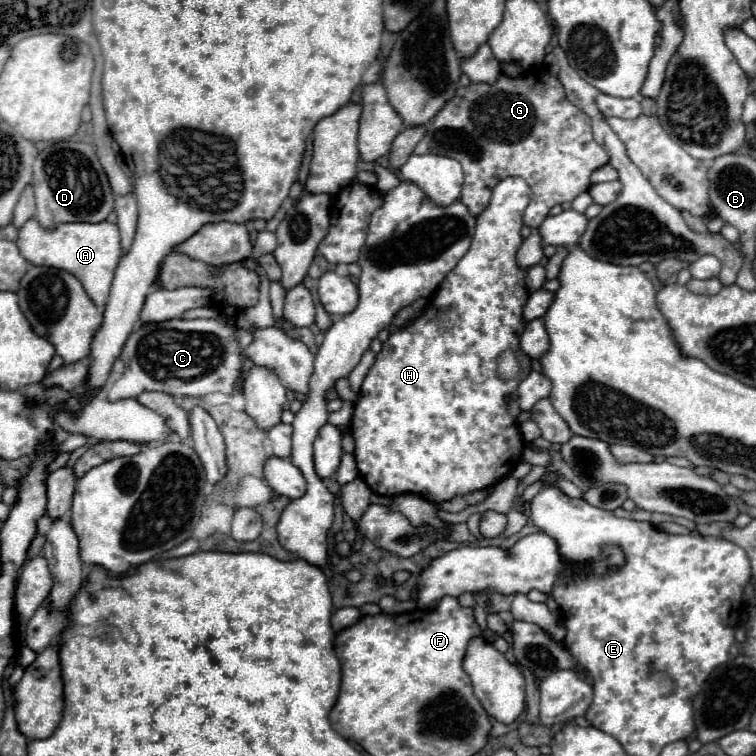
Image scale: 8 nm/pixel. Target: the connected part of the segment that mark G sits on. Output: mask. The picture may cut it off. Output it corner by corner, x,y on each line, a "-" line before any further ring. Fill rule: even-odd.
534,68
515,78
501,74
493,84
479,82
457,88
455,96
427,124
427,132
415,146
415,154
443,154
453,156
457,162
461,162
465,172
461,200
473,216
479,216
487,208
491,190
499,180
509,176
525,178
533,190
533,198
525,210
525,224
533,230
541,226
555,204
573,202
581,192
589,190
591,172
609,162
605,150
593,140
589,116
565,98
563,84
546,68

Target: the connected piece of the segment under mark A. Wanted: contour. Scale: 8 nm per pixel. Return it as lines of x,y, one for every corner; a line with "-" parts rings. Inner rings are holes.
29,220
19,230
17,248
23,254
23,258
35,266
59,268
59,270
67,270
69,274
77,276
77,280
81,280
87,296
97,306
103,308
107,304
111,280
113,280
115,268
121,258
121,238
119,238
117,224
73,222
73,224
59,224
57,228
53,228
53,232
49,232
45,228
41,228
35,220

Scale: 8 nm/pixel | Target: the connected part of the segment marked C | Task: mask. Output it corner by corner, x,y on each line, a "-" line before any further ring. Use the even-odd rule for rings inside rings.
167,320
161,324
143,324
137,326
131,336
127,338
121,360
125,362
123,376
109,388
109,400
121,400
125,396
135,398
147,390
159,390
173,396
205,396
209,392
223,392
223,394
239,394
241,388
237,386
241,380
243,370
243,356
241,346
235,334
235,326
221,322
221,320

